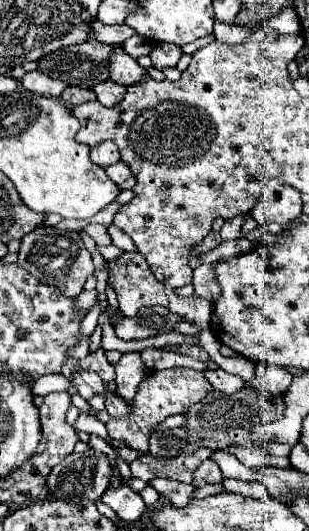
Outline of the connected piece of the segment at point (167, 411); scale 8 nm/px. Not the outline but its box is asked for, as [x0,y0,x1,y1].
[105,367,211,453]

